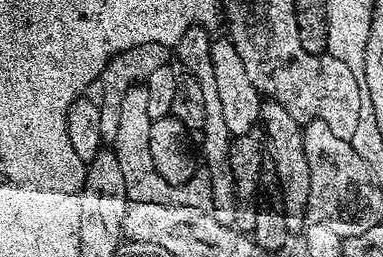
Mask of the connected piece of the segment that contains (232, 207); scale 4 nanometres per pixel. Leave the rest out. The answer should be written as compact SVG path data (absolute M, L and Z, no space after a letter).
M201 31L200 37L183 37L179 39L174 48L179 61L185 66L185 72L192 75L202 88L203 99L203 129L200 132L202 138L202 153L200 157L204 170L210 177L211 201L209 210L220 225L235 226L237 219L237 197L234 189L234 177L230 168L230 145L232 136L223 120L222 104L219 103L218 89L215 88L213 61L210 60L212 52L212 37L209 32Z

